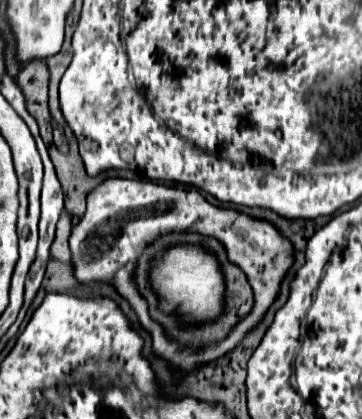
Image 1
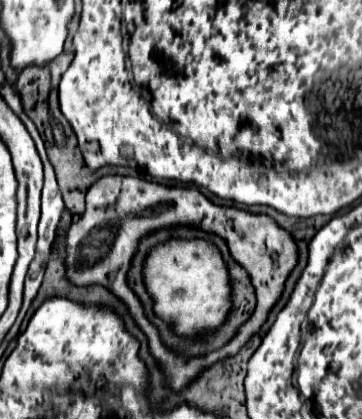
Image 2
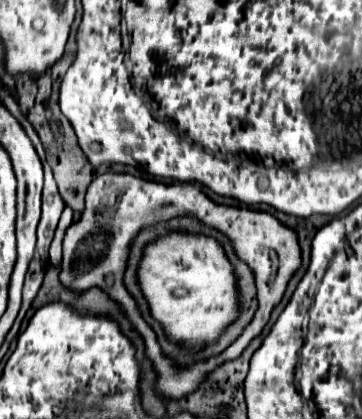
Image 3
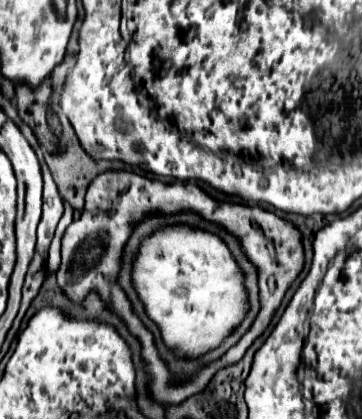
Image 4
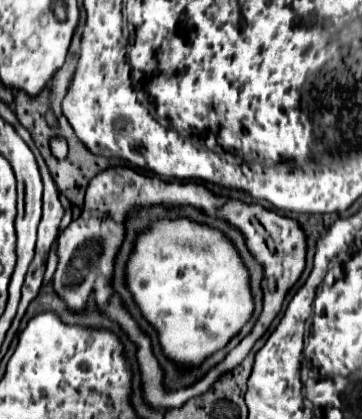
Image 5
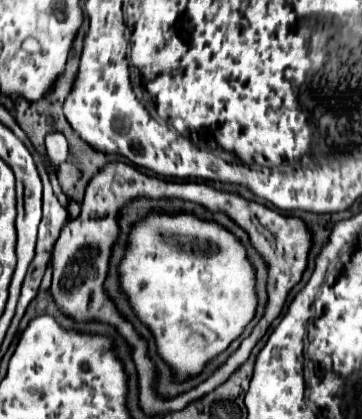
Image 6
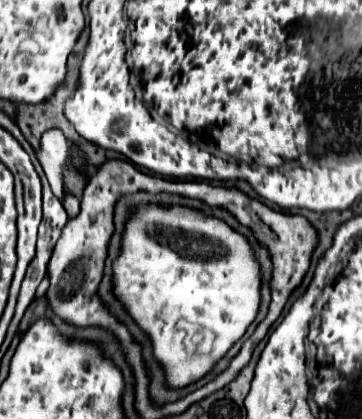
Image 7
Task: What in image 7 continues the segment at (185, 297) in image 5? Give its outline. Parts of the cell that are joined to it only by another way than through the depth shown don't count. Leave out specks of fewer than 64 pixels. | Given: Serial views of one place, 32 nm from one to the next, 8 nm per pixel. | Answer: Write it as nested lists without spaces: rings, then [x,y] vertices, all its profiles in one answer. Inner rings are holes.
[[[140,204],[140,206],[136,206],[134,214],[124,224],[120,254],[112,262],[112,292],[122,302],[122,306],[132,316],[132,320],[148,334],[152,350],[154,350],[154,358],[164,368],[166,386],[174,388],[174,390],[186,388],[186,386],[202,380],[206,374],[210,374],[212,368],[236,344],[236,340],[240,340],[246,334],[248,326],[254,322],[254,318],[258,316],[258,310],[260,310],[260,286],[262,286],[262,268],[260,268],[258,260],[254,258],[254,250],[252,250],[252,244],[248,242],[248,238],[244,234],[238,234],[236,230],[232,230],[224,220],[208,216],[208,214],[204,214],[200,210],[194,210],[194,208],[188,208],[188,206],[158,206],[158,204]]]

